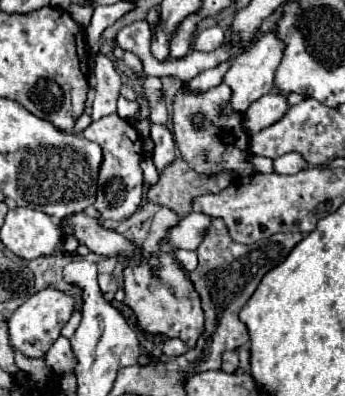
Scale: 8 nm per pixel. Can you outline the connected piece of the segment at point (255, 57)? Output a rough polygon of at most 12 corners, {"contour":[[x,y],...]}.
{"contour":[[269,31],[223,75],[227,109],[243,113],[273,91],[285,43]]}

